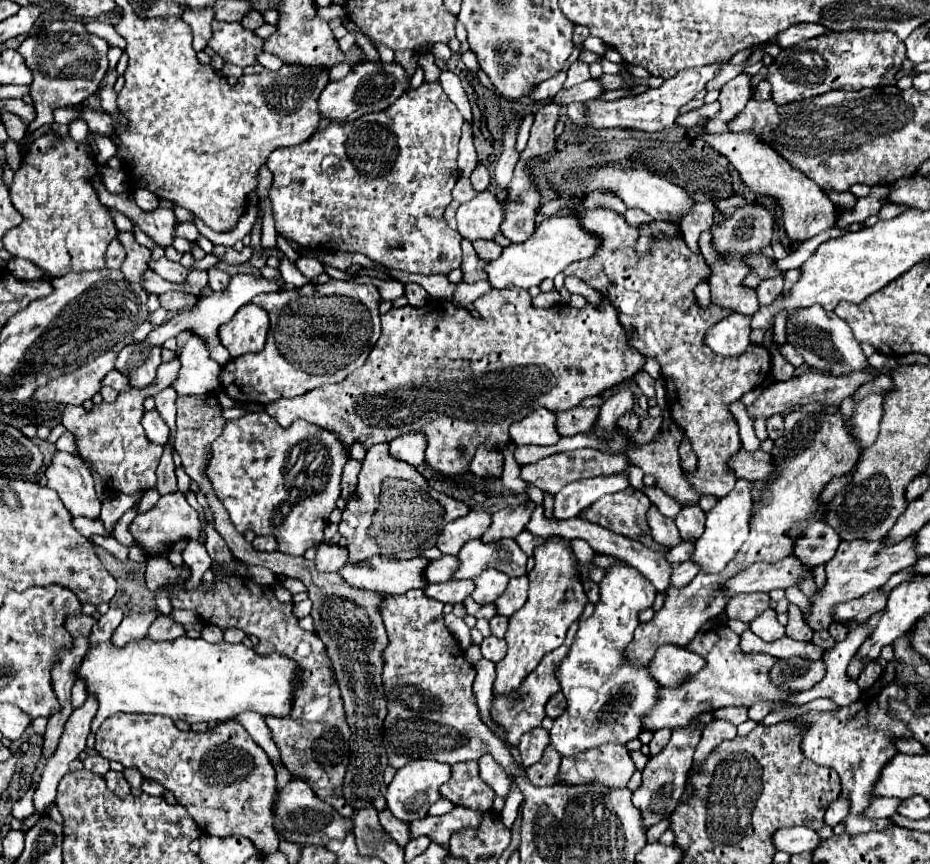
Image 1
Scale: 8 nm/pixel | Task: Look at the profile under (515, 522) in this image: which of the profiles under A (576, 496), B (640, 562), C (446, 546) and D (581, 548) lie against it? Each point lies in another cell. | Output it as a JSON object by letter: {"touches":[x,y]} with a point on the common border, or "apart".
{"A":"apart","B":{"touches":[530,515]},"C":{"touches":[488,527]},"D":"apart"}

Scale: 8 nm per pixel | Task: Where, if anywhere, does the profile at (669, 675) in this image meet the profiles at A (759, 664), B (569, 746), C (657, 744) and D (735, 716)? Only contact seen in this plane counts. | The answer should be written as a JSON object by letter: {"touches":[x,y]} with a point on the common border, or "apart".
{"A":{"touches":[694,673]},"B":{"touches":[652,677]},"C":"apart","D":"apart"}

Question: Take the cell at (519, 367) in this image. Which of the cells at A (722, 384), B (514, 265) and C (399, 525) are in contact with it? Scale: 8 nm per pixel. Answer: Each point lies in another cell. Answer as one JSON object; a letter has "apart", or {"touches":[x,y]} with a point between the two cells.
{"A":{"touches":[623,326]},"B":{"touches":[509,288]},"C":{"touches":[377,444]}}

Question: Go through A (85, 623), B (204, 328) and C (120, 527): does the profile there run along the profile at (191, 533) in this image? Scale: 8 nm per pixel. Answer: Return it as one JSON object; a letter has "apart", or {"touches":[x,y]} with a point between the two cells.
{"A":"apart","B":"apart","C":{"touches":[130,524]}}

